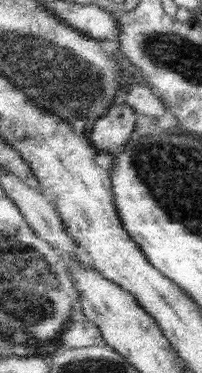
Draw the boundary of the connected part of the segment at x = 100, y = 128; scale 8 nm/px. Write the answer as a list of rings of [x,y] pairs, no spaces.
[[[122,102],[112,105],[93,125],[92,144],[101,152],[110,152],[112,147],[126,146],[132,139],[132,132],[137,128],[138,113],[135,108],[128,106]]]

